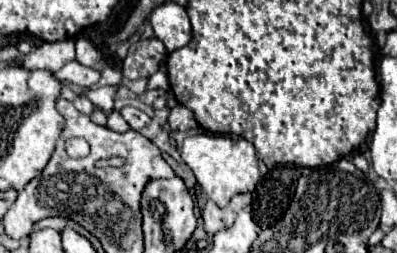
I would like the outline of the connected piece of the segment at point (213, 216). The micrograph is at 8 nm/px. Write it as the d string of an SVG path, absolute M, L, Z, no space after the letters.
M241 194L241 196L233 196L233 200L225 206L225 208L217 208L217 204L213 204L211 200L207 200L205 208L203 208L203 220L205 220L205 232L207 234L215 234L219 230L229 228L235 222L235 216L241 208L249 206L251 202L251 194Z

